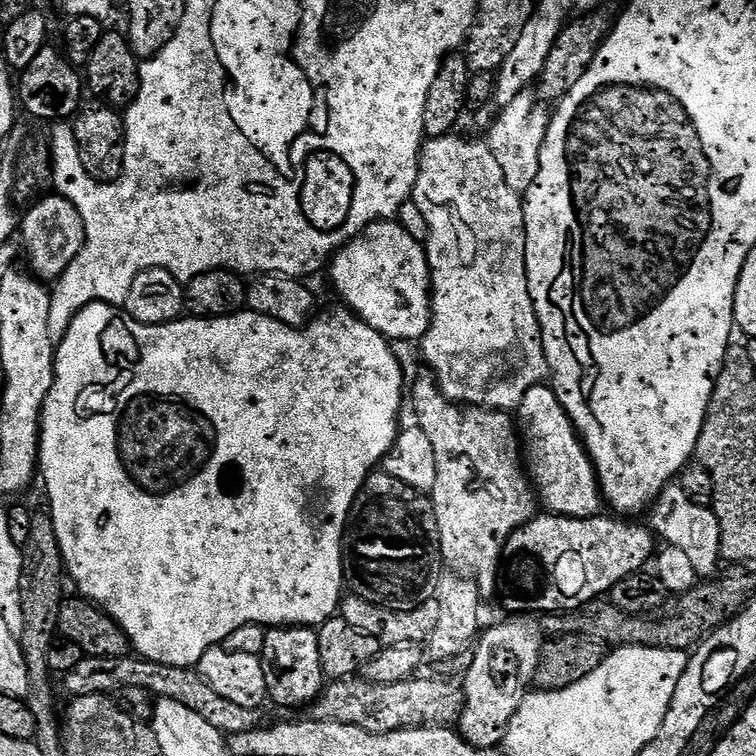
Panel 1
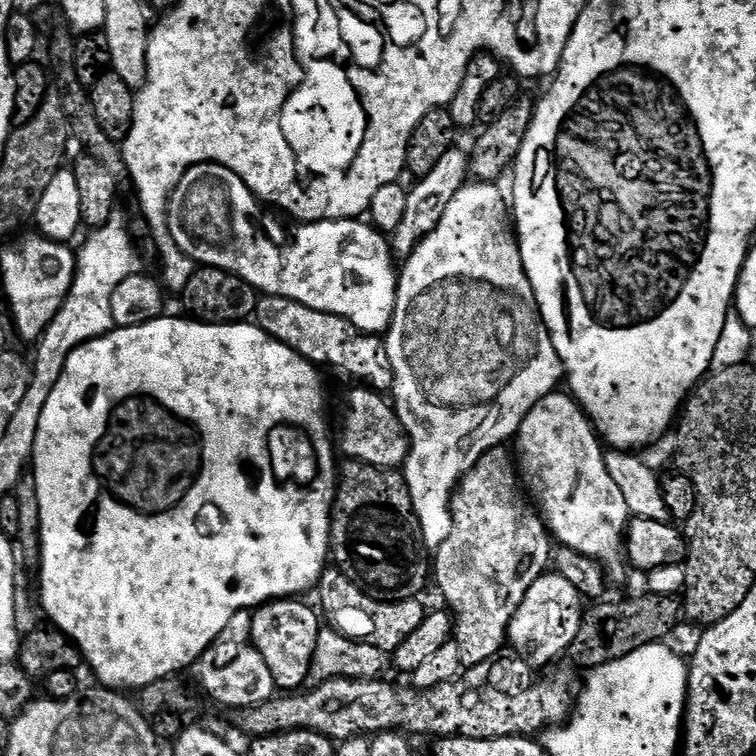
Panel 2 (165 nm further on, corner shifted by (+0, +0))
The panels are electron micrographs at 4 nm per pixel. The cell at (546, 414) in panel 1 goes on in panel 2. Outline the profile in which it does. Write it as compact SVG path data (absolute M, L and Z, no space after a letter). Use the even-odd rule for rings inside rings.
M562 393L547 395L523 419L514 440L518 475L549 533L568 548L578 550L591 560L599 560L613 581L620 580L624 576L623 568L626 568L626 529L630 523L630 513L622 491L618 490L617 483L610 478L601 437L575 399Z

